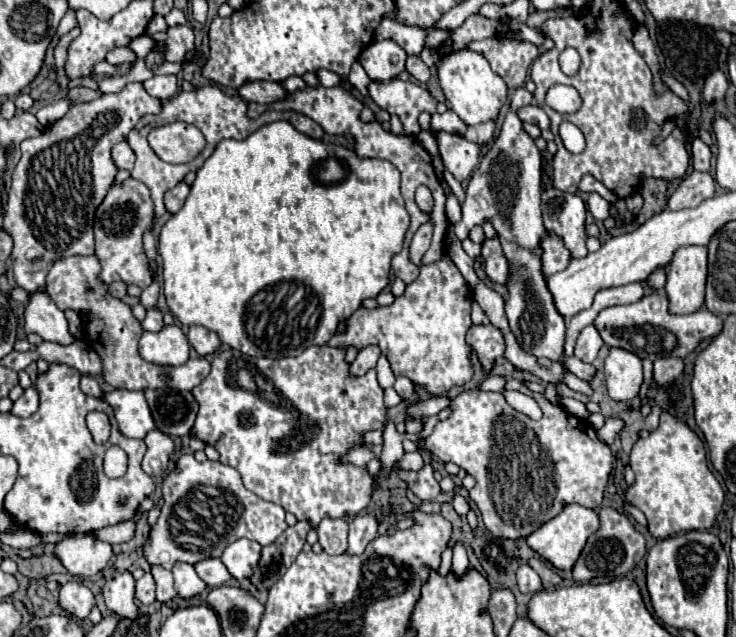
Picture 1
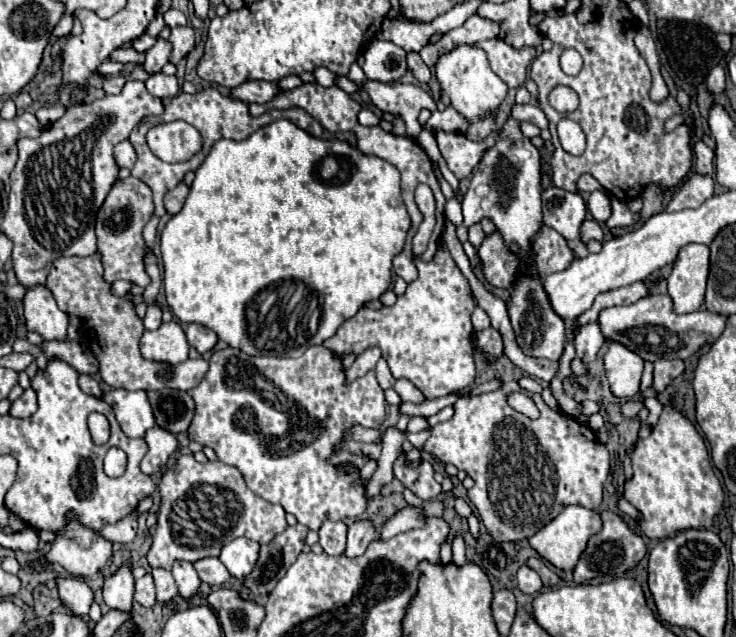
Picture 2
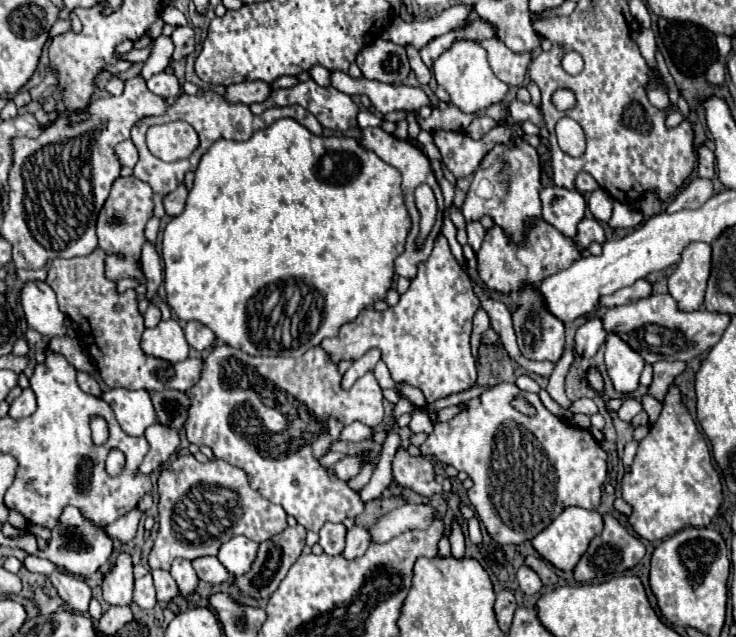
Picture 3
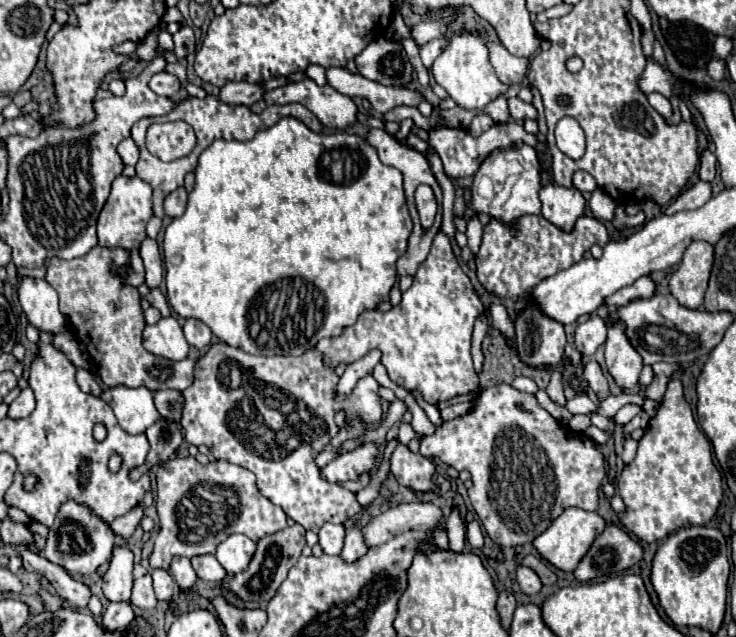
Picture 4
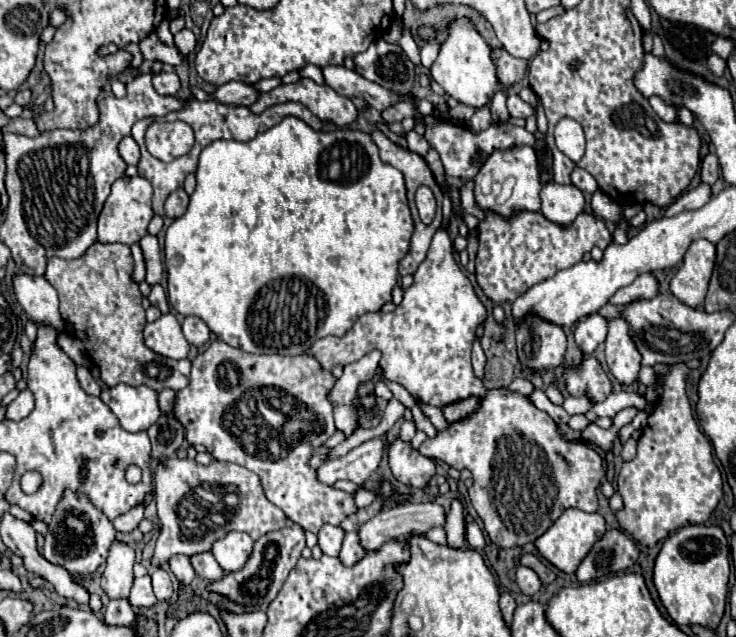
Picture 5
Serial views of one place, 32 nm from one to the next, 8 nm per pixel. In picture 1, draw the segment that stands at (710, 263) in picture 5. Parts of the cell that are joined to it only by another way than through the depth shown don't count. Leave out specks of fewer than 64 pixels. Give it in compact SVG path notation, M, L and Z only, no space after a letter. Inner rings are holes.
M686 246L674 252L666 282L670 314L694 314L702 308L708 272L706 254L706 246Z

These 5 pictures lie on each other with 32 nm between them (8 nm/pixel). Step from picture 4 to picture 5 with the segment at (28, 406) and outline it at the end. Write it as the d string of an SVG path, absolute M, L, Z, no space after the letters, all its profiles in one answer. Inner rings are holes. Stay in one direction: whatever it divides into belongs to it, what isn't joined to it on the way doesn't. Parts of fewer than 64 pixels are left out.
M26 388L20 392L20 396L8 404L8 410L6 410L6 418L10 420L22 420L26 418L30 412L34 410L34 396L32 392Z

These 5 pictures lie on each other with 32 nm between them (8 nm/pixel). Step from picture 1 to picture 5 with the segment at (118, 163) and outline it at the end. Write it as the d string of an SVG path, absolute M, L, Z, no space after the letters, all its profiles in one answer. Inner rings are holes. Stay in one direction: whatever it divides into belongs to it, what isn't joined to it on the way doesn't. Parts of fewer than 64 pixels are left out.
M126 136L126 138L120 142L118 152L120 152L120 156L122 156L122 160L124 160L126 164L136 166L138 160L140 160L140 148L138 148L138 144L134 142L132 136Z

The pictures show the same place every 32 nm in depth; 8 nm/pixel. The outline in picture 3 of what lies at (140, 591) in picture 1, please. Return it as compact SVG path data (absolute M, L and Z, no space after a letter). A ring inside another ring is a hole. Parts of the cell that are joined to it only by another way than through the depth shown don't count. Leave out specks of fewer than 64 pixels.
M150 574L136 580L136 584L134 584L134 602L140 608L154 608L156 606L158 600L156 600L156 592L154 592L154 584L152 584Z

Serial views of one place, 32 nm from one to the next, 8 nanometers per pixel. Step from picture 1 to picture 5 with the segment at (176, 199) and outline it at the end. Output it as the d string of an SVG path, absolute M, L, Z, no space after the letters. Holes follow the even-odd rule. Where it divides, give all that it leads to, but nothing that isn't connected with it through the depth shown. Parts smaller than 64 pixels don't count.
M178 188L166 198L164 210L168 218L180 218L186 212L186 208L188 208L188 194L184 192L184 188Z

